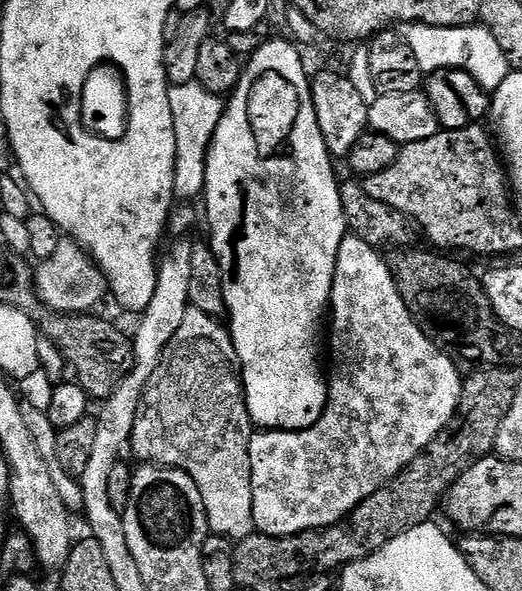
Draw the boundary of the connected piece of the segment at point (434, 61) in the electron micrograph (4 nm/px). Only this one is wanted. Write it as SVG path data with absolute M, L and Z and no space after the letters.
M410 24L405 27L404 37L408 48L420 60L423 72L435 70L463 70L474 78L482 90L493 92L503 80L504 55L496 36L481 24L472 26L424 26Z

